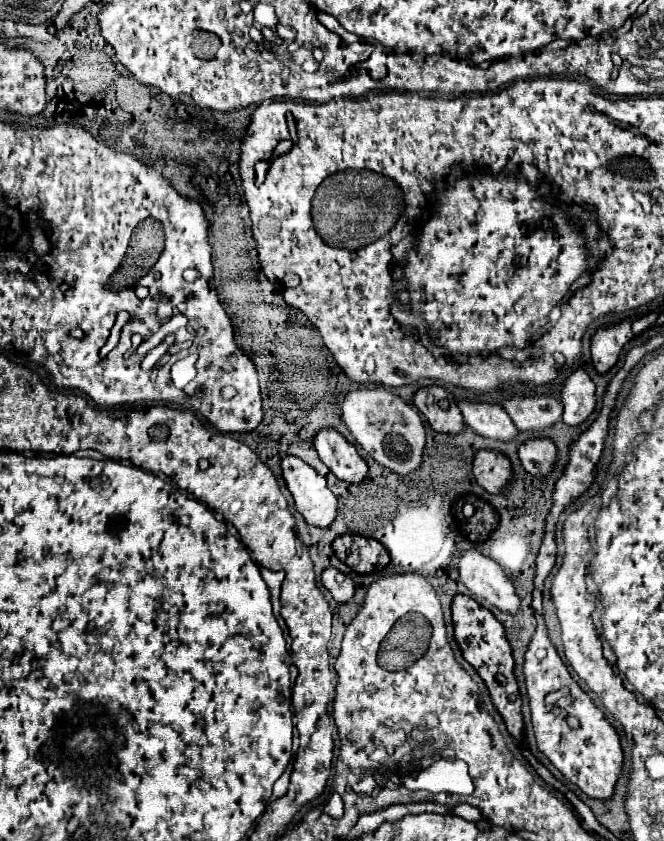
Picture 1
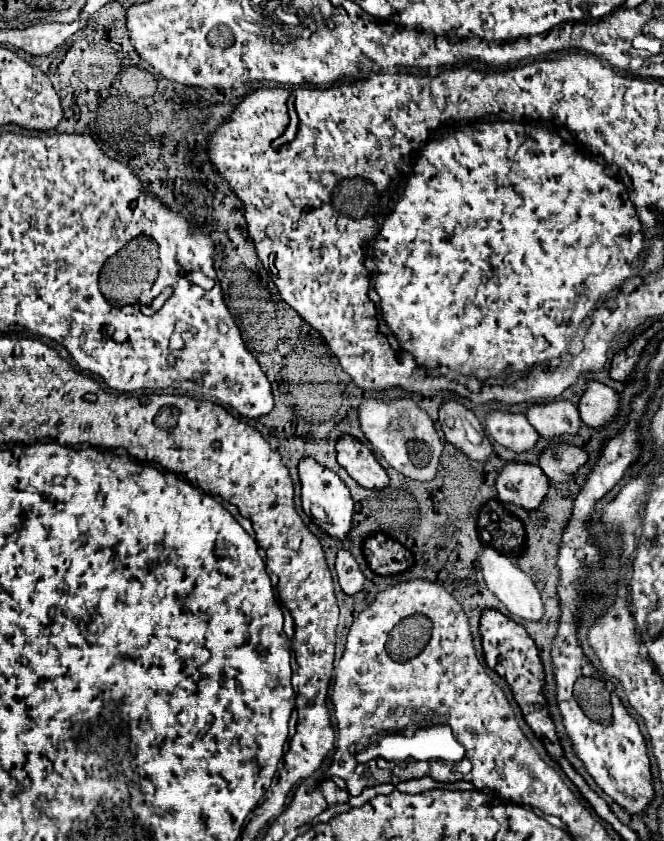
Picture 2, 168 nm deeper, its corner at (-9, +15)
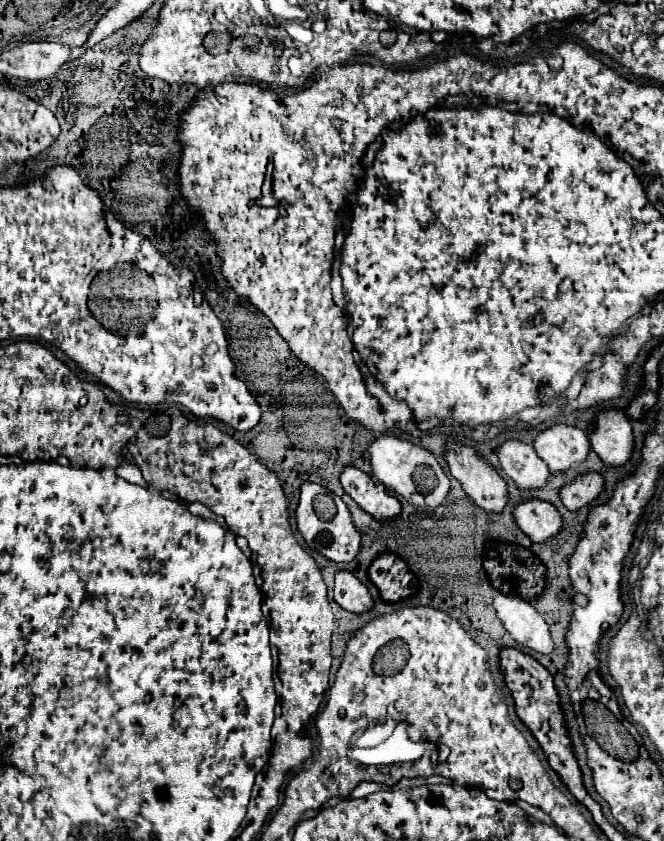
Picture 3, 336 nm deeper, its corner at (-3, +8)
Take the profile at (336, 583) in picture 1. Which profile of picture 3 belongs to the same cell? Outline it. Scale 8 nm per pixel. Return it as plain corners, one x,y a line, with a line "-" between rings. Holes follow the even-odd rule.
338,571
336,573
336,587
334,587
334,601
350,611
350,613
366,613
374,607
374,601
364,583
360,583
352,573

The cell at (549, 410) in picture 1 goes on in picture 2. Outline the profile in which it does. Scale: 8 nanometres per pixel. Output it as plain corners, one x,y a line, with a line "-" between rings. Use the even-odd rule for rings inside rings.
554,400
548,404
534,404
526,410
528,422
538,430
540,436
562,436
576,434
580,430
580,414
568,400

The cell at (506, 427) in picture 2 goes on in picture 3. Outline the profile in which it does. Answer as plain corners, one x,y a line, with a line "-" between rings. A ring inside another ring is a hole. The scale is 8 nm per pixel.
506,441
498,451
498,459
502,471
516,481
518,489
542,489
552,479
546,463
536,455
534,447
526,443

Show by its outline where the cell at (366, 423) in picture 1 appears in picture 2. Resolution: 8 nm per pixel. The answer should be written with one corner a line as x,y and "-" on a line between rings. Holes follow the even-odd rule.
364,398
358,408
358,418
362,432
372,444
372,448
382,452
384,460
392,468
396,468
404,476
422,482
434,478
444,444
438,438
434,420
412,398
394,398
394,400

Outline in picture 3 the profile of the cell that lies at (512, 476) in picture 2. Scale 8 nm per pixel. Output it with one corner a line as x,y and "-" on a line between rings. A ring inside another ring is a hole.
526,501
514,509
518,527
534,541
544,543
556,537
562,529
562,515
546,501

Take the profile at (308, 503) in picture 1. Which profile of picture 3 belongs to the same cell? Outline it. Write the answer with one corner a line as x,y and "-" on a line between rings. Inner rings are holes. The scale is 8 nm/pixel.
304,483
302,489
300,489
300,503
298,503
298,509
296,509
296,521
298,521
298,531
302,533
302,537
306,539
306,543
318,551
320,555
324,555
326,559
334,561
334,563
350,563
356,559
358,551
360,551
360,535
356,533
354,529
354,523
352,523
352,517
350,517
350,511
348,507
344,505
344,501
336,495
332,495
336,507
338,507
338,513
336,517
330,521
330,523
324,523
318,519
318,515
314,513
314,499
316,495
332,495
326,487
322,485
316,485
316,483

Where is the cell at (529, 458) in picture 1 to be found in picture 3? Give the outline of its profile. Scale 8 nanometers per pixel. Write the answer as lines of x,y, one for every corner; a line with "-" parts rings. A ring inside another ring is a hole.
588,473
576,479
574,483
566,485
560,491
560,495
562,495
562,503
566,505
566,509
578,511
590,501
594,501
602,493
602,489
604,489
604,479
598,473

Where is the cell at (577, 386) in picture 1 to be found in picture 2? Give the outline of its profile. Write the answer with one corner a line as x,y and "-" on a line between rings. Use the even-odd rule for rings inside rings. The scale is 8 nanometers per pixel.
588,380
586,390
578,402
578,410
580,410
580,418
586,426
600,428
606,422
614,420
616,410
618,410
618,396
606,384

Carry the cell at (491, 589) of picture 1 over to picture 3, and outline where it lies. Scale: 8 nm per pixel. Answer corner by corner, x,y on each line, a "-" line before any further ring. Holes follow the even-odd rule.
496,593
494,607
496,607
500,621
504,623
506,631
512,635
514,641
518,641
524,647
530,647
536,653
550,655
554,651
548,625
538,615
534,605
514,595

